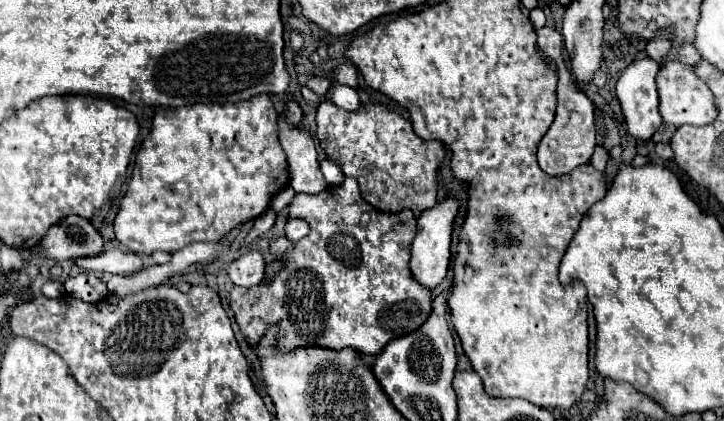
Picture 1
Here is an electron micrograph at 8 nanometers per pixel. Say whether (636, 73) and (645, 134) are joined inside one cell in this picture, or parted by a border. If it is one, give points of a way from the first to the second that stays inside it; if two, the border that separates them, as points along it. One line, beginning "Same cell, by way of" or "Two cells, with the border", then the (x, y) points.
Same cell, by way of (630, 100), (638, 127)

